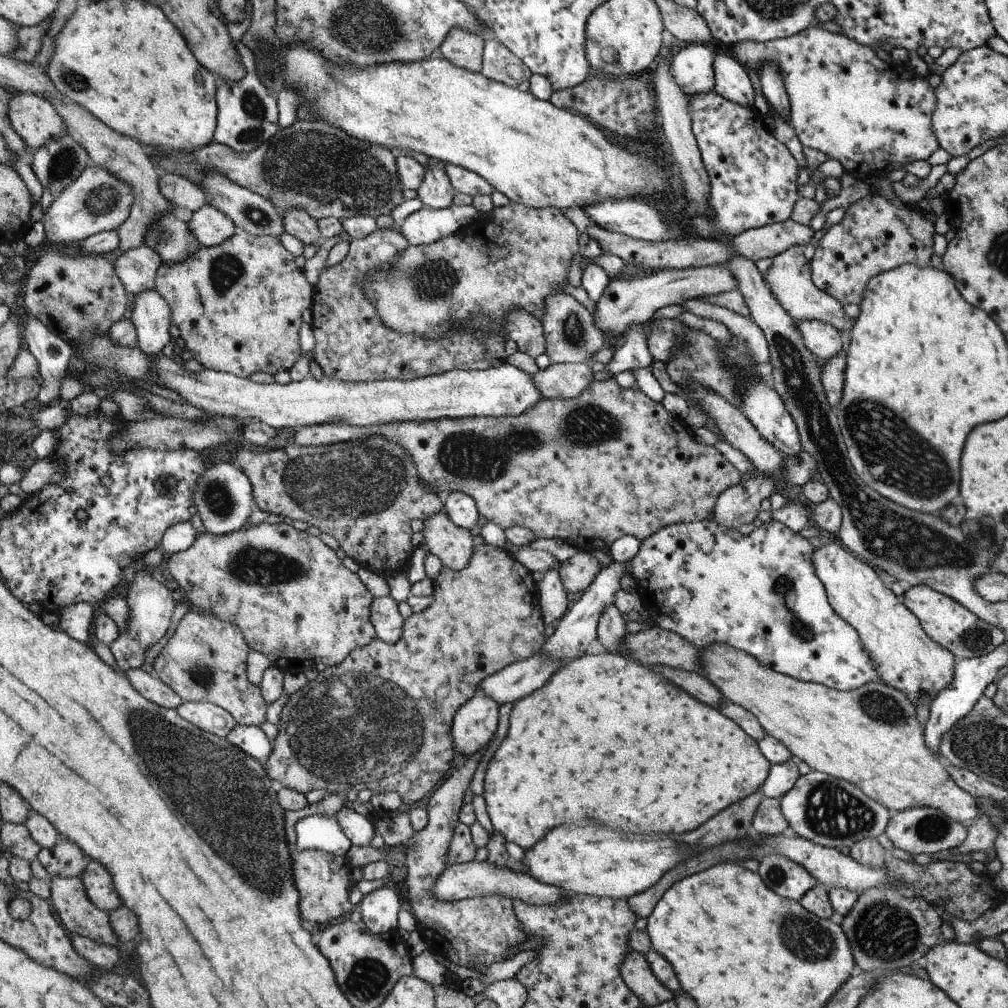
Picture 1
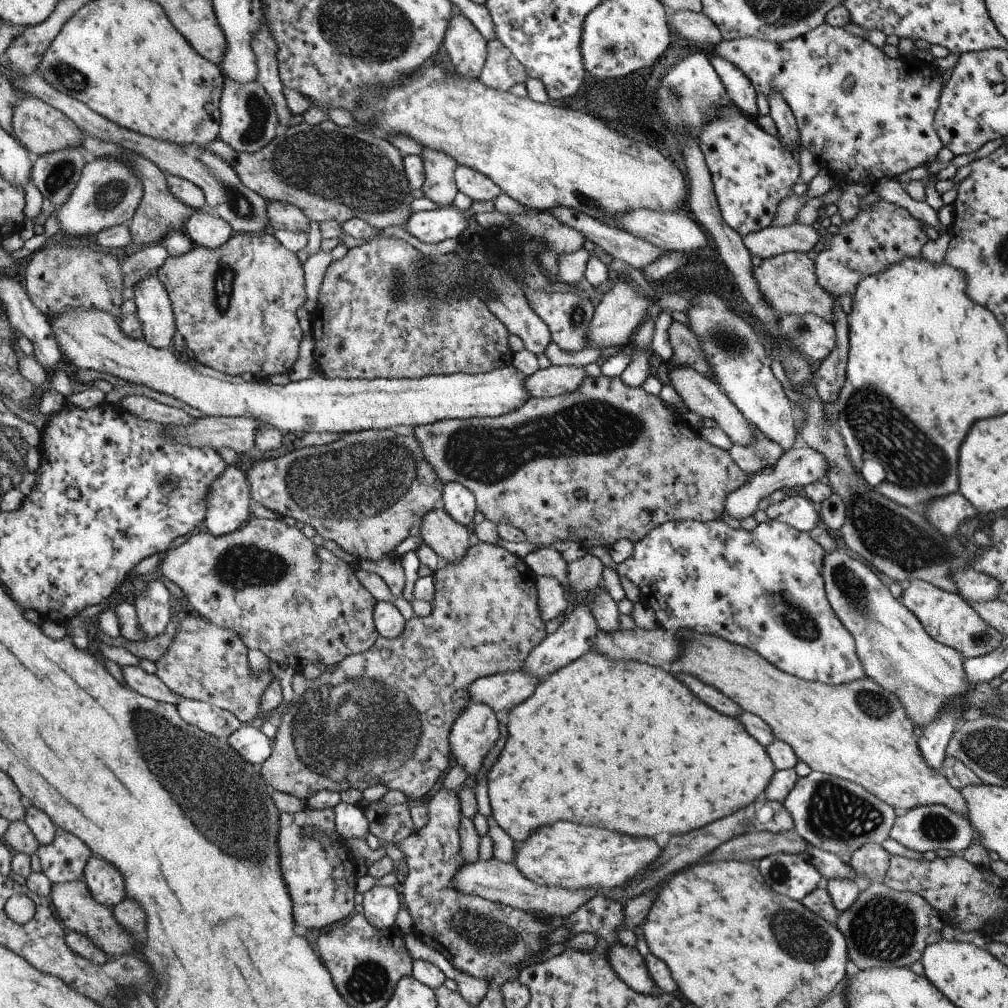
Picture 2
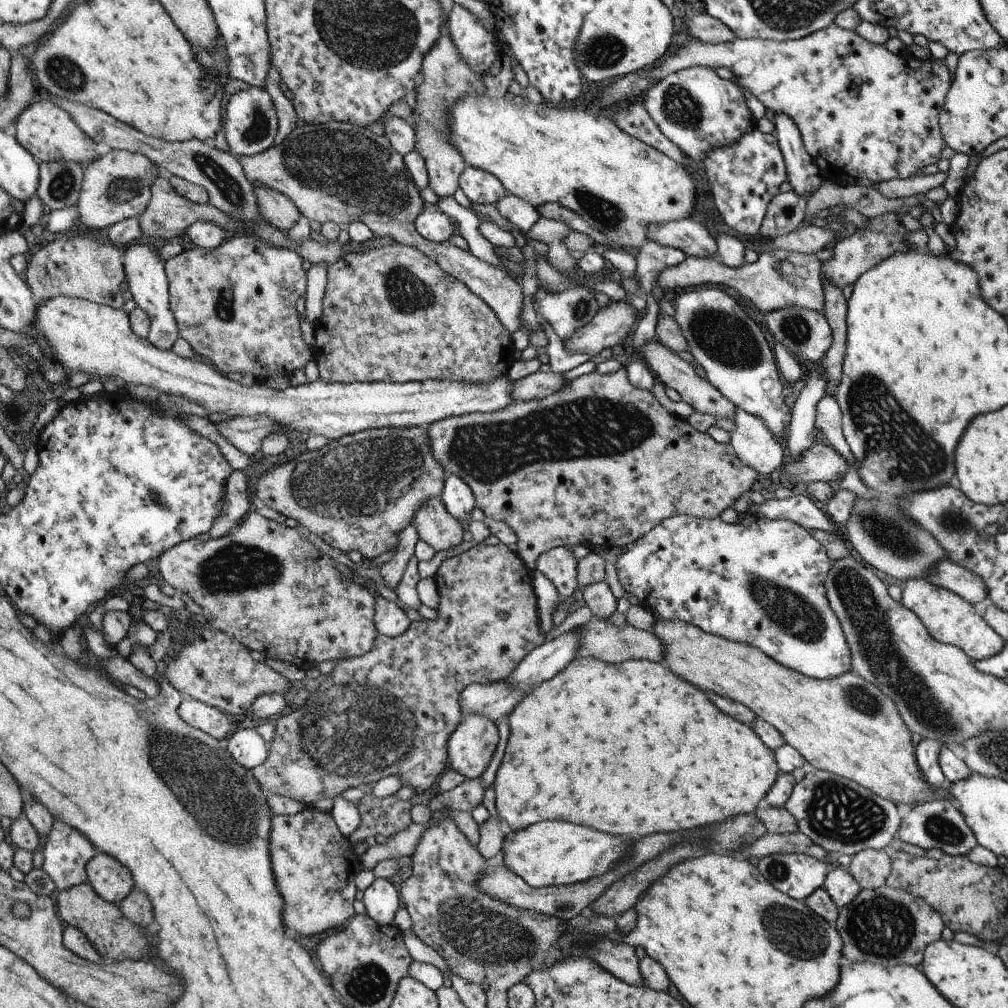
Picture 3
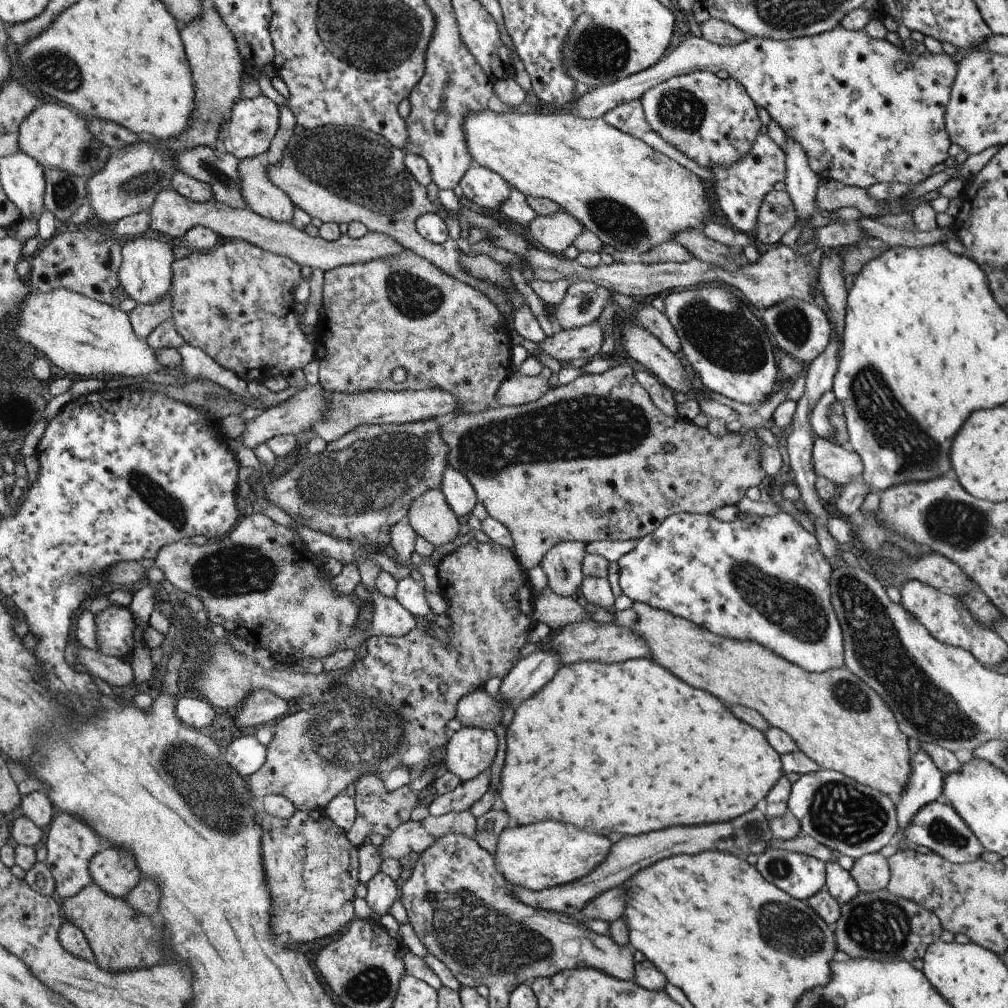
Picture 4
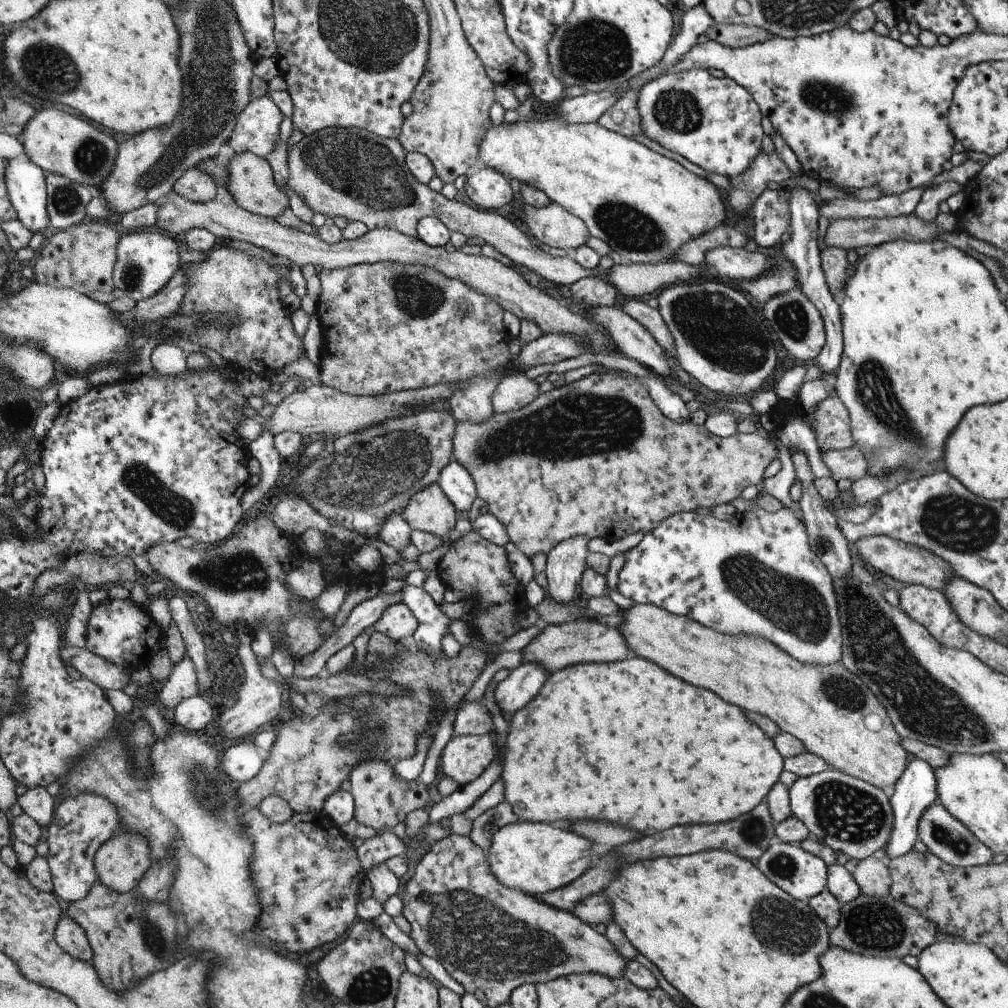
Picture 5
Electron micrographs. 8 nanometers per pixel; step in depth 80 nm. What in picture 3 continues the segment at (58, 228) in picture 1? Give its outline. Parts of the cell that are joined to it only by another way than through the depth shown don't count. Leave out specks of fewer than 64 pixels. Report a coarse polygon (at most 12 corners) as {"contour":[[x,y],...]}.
{"contour":[[111,150],[83,174],[77,229],[139,217],[164,174]]}

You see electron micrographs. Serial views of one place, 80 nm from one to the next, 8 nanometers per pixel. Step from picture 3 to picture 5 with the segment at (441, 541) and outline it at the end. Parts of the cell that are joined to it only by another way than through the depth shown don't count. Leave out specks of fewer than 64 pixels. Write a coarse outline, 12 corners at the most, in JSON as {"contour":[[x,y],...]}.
{"contour":[[437,482],[416,493],[401,515],[412,531],[444,540],[457,521]]}

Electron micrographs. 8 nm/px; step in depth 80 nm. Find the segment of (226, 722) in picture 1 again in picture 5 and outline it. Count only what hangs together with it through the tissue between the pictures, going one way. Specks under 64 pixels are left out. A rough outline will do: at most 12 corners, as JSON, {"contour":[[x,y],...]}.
{"contour":[[200,694],[174,707],[175,727],[192,733],[212,720]]}

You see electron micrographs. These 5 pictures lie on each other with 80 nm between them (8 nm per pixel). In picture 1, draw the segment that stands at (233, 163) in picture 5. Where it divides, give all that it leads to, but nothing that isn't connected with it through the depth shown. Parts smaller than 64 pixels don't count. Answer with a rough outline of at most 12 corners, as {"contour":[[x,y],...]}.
{"contour":[[304,209],[281,212],[284,230],[307,244],[322,240],[318,222]]}

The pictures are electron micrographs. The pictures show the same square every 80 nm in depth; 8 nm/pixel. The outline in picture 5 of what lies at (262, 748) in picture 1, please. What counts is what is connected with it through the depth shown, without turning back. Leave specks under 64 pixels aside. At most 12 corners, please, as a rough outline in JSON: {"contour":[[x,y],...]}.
{"contour":[[252,741],[228,748],[220,764],[231,781],[252,780],[265,755]]}

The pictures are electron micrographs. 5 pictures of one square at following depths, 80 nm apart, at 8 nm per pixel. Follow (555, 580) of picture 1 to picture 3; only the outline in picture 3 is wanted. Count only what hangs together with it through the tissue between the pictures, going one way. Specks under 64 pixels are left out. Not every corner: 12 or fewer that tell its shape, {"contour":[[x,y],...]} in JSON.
{"contour":[[538,569],[532,586],[538,596],[541,630],[547,634],[553,610],[562,602],[557,588]]}

